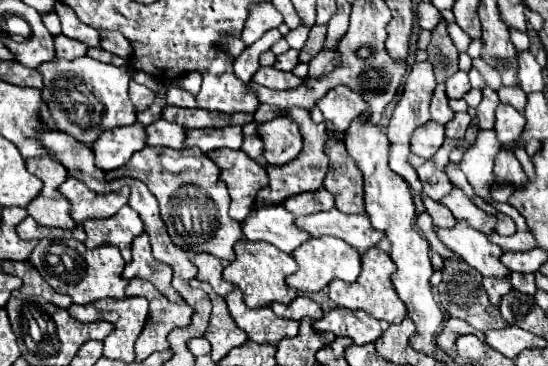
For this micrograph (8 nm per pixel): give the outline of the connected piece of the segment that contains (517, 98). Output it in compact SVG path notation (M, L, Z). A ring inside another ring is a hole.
M500 88L498 90L498 96L500 96L500 102L504 102L504 104L510 104L510 106L514 106L516 110L524 110L524 106L526 106L526 94L524 94L524 90L518 90L518 88Z

